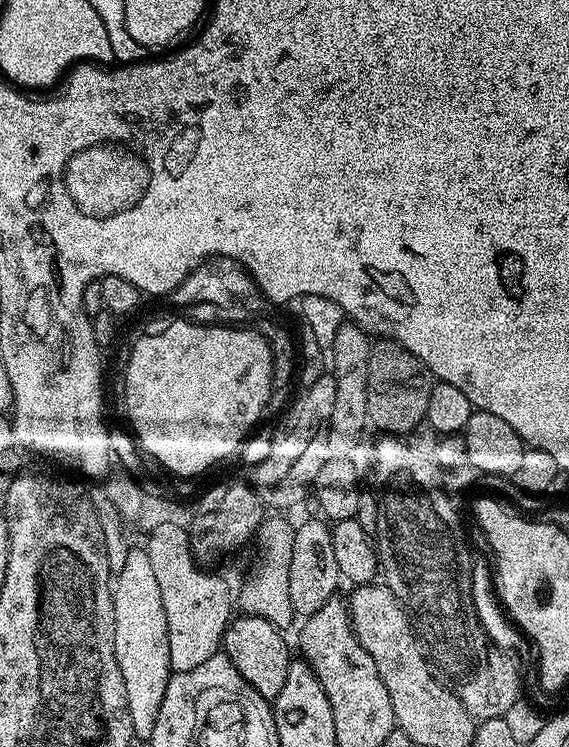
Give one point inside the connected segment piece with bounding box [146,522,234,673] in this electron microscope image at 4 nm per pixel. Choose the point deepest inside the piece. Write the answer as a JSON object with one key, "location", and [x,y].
{"location":[198,607]}

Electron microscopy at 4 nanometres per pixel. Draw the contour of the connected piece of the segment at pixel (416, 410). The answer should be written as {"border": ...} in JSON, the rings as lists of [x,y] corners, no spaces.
{"border":[[[376,338],[371,341],[366,406],[372,428],[381,428],[379,431],[384,434],[407,437],[414,430],[414,426],[425,423],[432,385],[428,368],[397,340]]]}

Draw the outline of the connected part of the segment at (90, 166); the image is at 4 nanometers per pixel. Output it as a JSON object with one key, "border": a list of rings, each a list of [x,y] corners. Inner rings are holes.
{"border":[[[110,138],[98,142],[94,146],[81,146],[75,148],[71,154],[60,164],[60,172],[52,180],[54,184],[60,184],[64,196],[72,203],[72,208],[80,212],[81,216],[106,216],[106,212],[120,210],[122,206],[112,206],[108,200],[122,200],[126,198],[132,188],[142,188],[146,184],[146,164],[142,160],[150,158],[146,154],[144,144],[135,144],[129,140]],[[110,204],[110,206],[102,206]]]}

